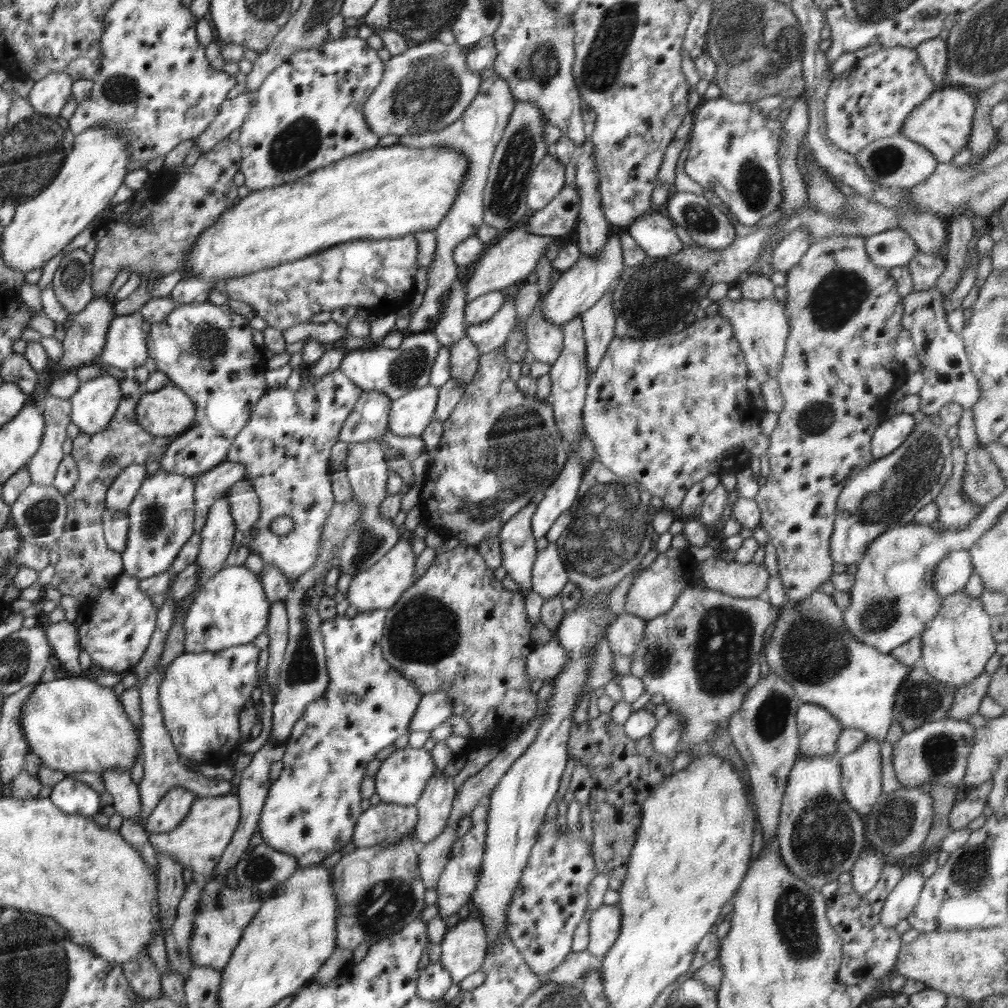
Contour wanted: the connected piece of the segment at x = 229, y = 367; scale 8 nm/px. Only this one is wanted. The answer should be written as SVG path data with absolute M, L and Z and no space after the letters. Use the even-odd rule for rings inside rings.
M207 300L206 302L188 302L186 304L177 305L170 314L166 315L166 318L164 318L162 322L151 324L148 338L149 357L154 360L154 364L156 364L157 370L166 374L166 376L169 378L169 382L174 386L181 388L186 393L188 398L193 399L194 404L196 405L193 425L190 425L186 432L173 436L172 442L169 444L166 452L164 452L162 455L162 458L160 458L160 467L165 472L195 478L196 476L202 475L203 473L208 472L208 470L218 466L218 464L224 463L227 460L227 454L232 441L242 430L242 427L246 426L254 405L269 390L265 379L266 371L269 369L267 358L263 354L263 348L254 344L252 341L252 327L250 327L248 322L249 318L242 316L241 314L236 314L229 307L228 301L224 303L224 305L214 305L209 300Z

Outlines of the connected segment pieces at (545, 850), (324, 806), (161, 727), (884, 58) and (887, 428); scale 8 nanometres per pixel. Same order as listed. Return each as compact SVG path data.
M556 820L544 821L535 839L526 868L522 871L507 910L507 934L526 965L539 977L541 984L548 984L552 970L560 966L572 952L573 934L587 909L588 887L598 870L586 839L580 833L576 833L575 837L568 828L564 836L560 836Z
M380 609L358 613L353 618L346 617L346 615L336 615L333 619L324 620L320 625L320 630L324 639L329 683L326 687L326 692L307 706L304 714L302 714L302 716L295 722L290 736L287 738L286 742L283 743L281 756L279 758L282 760L284 767L280 776L278 776L278 779L273 781L270 785L270 790L266 797L263 809L261 810L258 824L263 842L274 848L274 850L289 854L296 858L298 866L301 868L322 863L326 857L341 850L343 846L351 841L356 821L363 811L362 807L360 807L360 802L362 802L363 799L360 796L360 787L366 772L366 765L374 760L376 752L380 752L380 750L387 748L390 744L394 744L400 736L404 736L404 734L407 734L408 736L408 734L410 734L409 728L411 720L416 712L423 693L413 685L411 680L405 679L393 666L390 666L390 663L386 662L386 659L383 657L380 641L383 635L386 614L386 609Z
M158 662L145 678L139 689L142 710L142 758L144 758L144 776L139 783L140 808L139 824L143 825L153 813L155 806L171 788L182 787L192 791L198 797L226 796L232 792L231 783L218 777L210 778L195 770L189 770L180 762L180 755L175 751L170 733L166 730L159 703L159 686L165 672L158 671Z
M904 46L881 48L832 77L825 98L826 137L838 148L856 156L871 142L901 132L910 113L936 88L915 49Z
M900 413L894 415L887 421L881 421L878 428L875 430L873 437L871 438L871 455L874 459L880 459L893 453L905 440L906 437L913 431L916 420L908 413Z

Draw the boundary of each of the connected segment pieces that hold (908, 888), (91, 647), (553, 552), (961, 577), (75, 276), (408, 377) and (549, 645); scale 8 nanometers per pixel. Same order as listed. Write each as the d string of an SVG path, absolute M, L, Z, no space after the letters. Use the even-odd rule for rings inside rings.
M918 866L911 867L904 873L884 901L880 915L881 924L895 928L900 920L906 919L917 903L924 883L925 878Z
M122 572L105 592L91 603L80 607L80 615L72 622L77 626L79 649L88 652L94 665L102 671L127 673L140 664L156 630L157 609L152 600L138 588L139 578Z
M549 543L546 548L538 551L531 572L531 588L544 601L556 598L569 581L565 562L556 543Z
M953 550L946 555L933 572L932 588L944 598L963 590L973 571L967 550Z
M83 248L68 252L51 283L58 302L74 316L94 298L91 258Z
M432 330L405 333L402 343L396 349L378 344L366 345L356 351L347 352L338 369L361 389L376 389L392 400L396 400L402 395L408 394L412 389L422 388L429 383L431 368L440 349L441 346Z
M556 633L543 645L535 645L533 651L527 656L527 675L531 682L536 678L542 681L554 679L567 665L569 656L566 649L560 644Z

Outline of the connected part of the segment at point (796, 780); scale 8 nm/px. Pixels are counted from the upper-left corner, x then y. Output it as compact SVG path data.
M835 753L828 757L798 757L788 774L776 830L779 852L788 870L818 892L842 872L850 872L866 845L864 818L843 796L839 759Z

